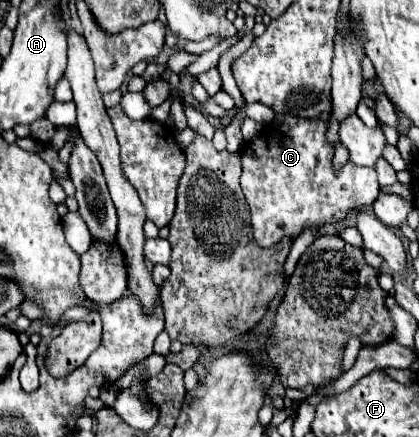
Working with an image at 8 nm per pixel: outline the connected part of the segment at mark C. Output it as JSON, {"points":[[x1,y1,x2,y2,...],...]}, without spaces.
{"points":[[276,113,274,121,268,127,264,125,260,135,254,137,252,141,246,141,238,151,242,161,240,187,250,205,254,239,258,241,260,247,272,247,282,237,296,239,308,227,316,227,318,231,322,231,326,225,344,221,352,211,370,209,370,205,376,201,380,193,376,171,372,167,358,167,352,161,348,161,344,167,336,171,332,167,334,151,326,141,326,129,328,121,322,119,306,119,306,117,292,117,288,113,284,115]]}

